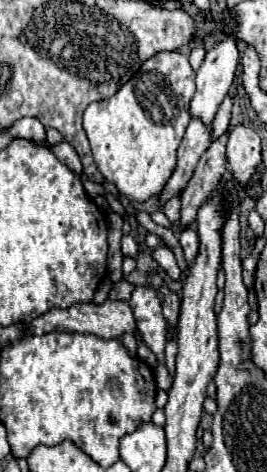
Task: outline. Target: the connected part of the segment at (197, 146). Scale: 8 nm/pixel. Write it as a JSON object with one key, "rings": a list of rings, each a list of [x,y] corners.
{"rings":[[[193,118],[189,122],[187,132],[183,136],[183,142],[181,142],[181,146],[177,150],[177,166],[175,166],[169,182],[165,184],[163,192],[157,198],[159,206],[163,206],[173,196],[179,196],[181,190],[187,186],[187,182],[193,176],[193,170],[195,170],[201,154],[205,154],[205,150],[211,144],[209,132],[211,132],[211,128],[205,126],[205,124],[201,124],[201,120]]]}

